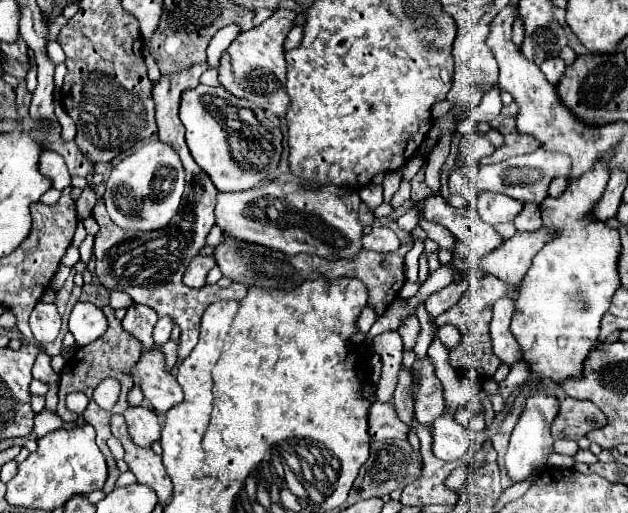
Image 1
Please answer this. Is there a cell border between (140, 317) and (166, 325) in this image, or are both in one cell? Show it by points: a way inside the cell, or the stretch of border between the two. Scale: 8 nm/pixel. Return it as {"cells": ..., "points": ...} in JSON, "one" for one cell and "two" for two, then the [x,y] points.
{"cells":"two","points":[[154,347],[152,333],[155,324],[158,322],[158,319]]}

